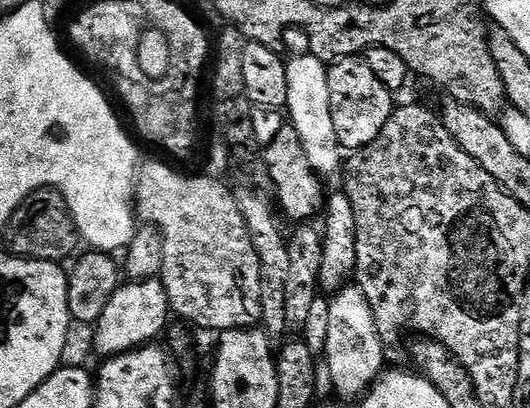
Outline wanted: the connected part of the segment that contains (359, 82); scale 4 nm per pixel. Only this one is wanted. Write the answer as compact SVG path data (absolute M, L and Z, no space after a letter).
M365 57L341 58L328 66L328 96L332 99L332 125L336 128L336 136L340 140L343 151L362 150L380 132L384 132L384 124L393 116L396 109L395 95L368 68Z

